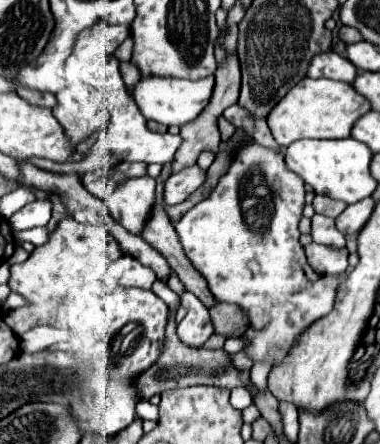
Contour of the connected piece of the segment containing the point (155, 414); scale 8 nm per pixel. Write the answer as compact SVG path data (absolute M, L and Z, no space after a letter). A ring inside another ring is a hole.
M139 403L137 405L137 416L141 419L153 419L153 421L157 421L159 419L159 407L151 403Z

